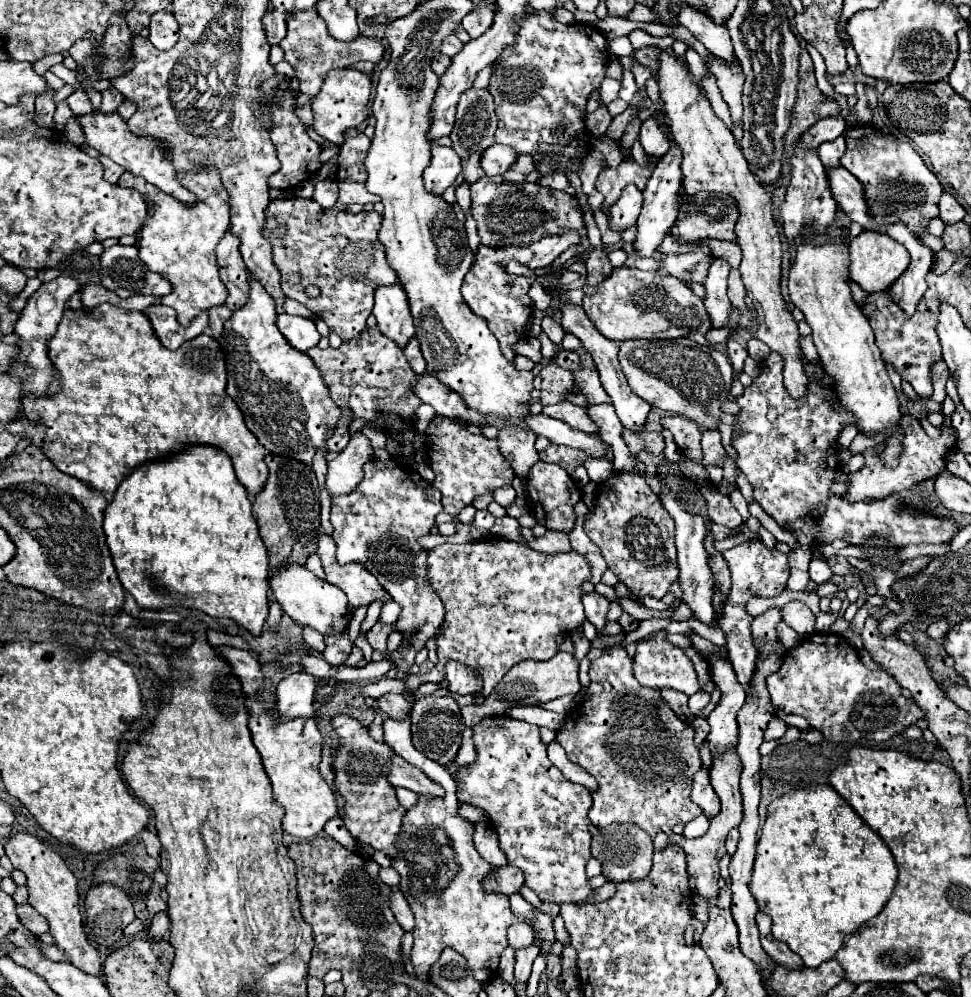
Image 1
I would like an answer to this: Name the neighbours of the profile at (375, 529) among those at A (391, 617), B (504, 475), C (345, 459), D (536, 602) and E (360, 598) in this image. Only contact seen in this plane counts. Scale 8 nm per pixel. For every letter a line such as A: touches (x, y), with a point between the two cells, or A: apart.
A: touches (399, 606)
B: touches (441, 495)
C: touches (357, 483)
D: touches (434, 589)
E: touches (362, 565)

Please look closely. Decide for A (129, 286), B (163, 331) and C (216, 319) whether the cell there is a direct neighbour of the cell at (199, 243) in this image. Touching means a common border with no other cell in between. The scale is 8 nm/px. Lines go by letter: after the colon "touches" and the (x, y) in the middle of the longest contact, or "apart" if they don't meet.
A: touches (155, 272)
B: touches (192, 320)
C: touches (216, 306)

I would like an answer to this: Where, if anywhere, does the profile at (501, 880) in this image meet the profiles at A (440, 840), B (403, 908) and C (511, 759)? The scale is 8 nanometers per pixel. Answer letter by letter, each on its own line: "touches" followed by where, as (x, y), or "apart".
A: touches (492, 890)
B: apart
C: touches (520, 869)

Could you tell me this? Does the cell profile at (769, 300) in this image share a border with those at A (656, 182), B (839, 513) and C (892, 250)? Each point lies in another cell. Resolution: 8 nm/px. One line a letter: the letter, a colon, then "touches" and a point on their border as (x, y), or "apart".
A: touches (681, 162)
B: touches (783, 377)
C: apart

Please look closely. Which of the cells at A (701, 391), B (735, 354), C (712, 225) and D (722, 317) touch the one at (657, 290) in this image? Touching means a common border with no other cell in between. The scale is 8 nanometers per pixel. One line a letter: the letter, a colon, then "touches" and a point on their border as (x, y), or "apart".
A: touches (652, 339)
B: apart
C: apart
D: touches (706, 313)

